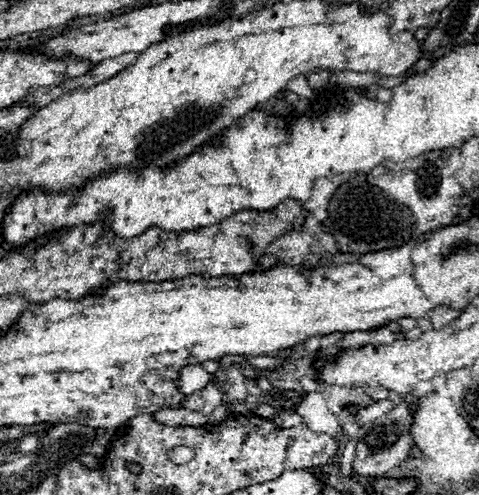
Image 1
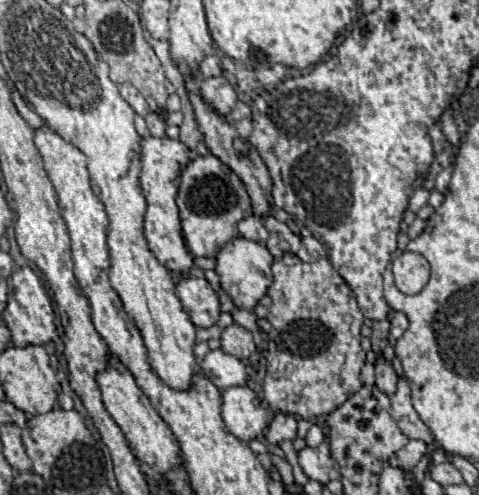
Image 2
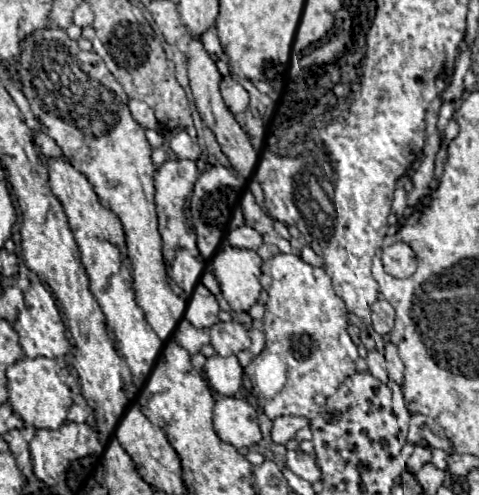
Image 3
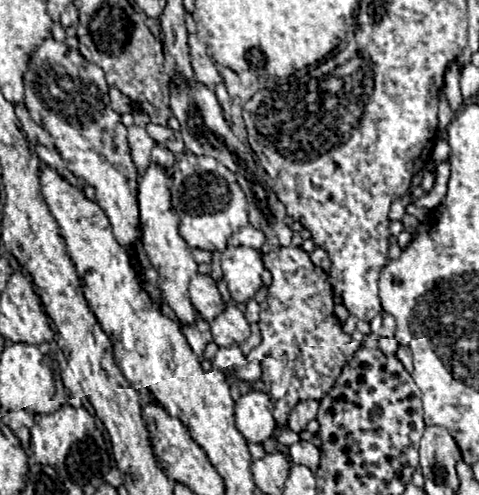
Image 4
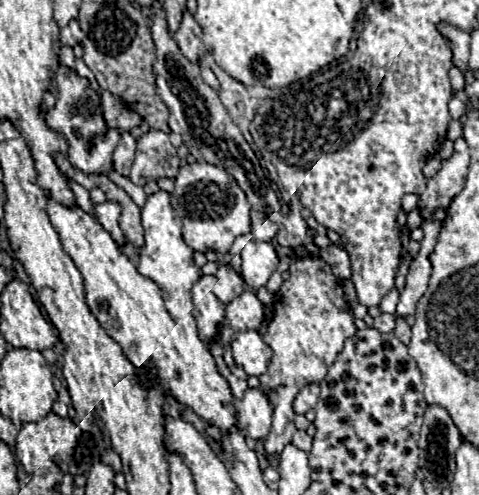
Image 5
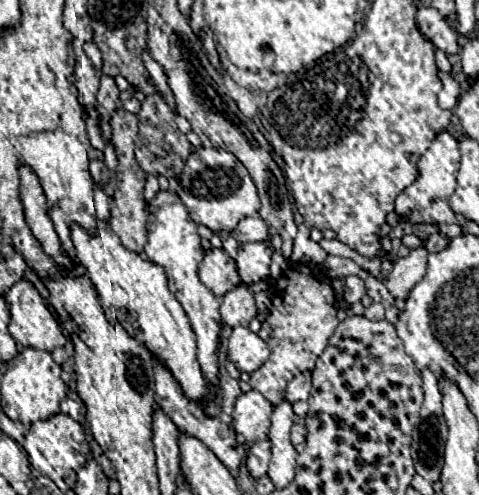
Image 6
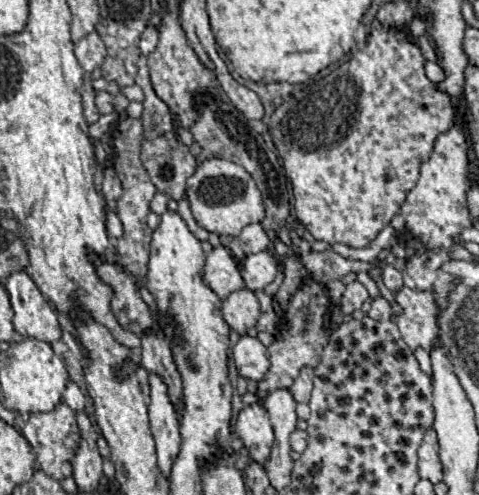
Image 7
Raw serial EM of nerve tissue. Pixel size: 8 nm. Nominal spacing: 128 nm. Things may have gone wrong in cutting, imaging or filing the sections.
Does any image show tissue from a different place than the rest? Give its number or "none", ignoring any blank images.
1

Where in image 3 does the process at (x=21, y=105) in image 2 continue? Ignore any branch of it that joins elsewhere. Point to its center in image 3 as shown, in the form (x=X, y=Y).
(x=50, y=149)

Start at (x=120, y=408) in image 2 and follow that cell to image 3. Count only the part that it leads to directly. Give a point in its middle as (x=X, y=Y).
(x=154, y=457)

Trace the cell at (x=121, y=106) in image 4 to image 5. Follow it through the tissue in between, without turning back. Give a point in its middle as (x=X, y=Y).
(x=112, y=107)

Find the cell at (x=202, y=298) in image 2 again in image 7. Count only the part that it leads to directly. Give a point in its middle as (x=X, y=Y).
(x=222, y=274)

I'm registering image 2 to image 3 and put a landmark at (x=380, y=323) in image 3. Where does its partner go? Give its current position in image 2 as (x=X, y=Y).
(x=389, y=337)

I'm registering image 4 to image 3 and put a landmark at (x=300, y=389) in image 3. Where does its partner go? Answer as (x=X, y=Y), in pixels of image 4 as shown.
(x=312, y=379)

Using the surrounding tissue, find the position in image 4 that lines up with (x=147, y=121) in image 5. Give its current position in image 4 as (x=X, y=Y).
(x=146, y=115)

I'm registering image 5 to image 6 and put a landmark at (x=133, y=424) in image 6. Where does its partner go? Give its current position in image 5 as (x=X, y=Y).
(x=141, y=425)

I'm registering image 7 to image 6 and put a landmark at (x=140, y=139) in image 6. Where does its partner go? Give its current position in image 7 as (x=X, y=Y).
(x=142, y=148)

